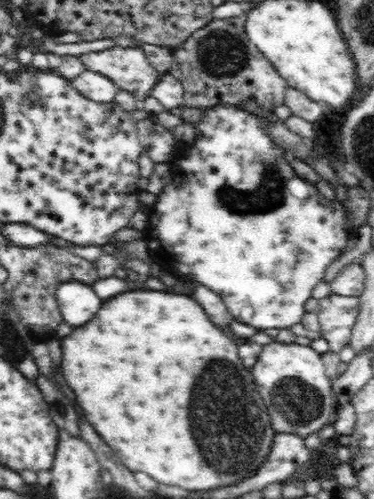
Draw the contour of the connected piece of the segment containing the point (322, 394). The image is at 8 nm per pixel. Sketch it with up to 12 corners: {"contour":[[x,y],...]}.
{"contour":[[273,339],[253,378],[276,433],[336,422],[334,384],[310,346]]}

